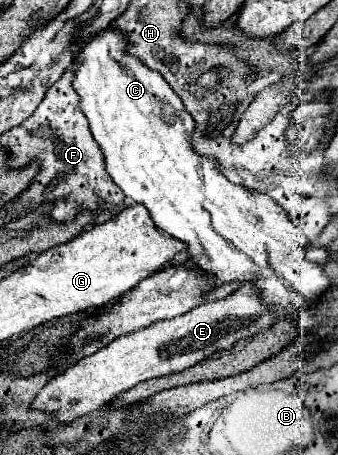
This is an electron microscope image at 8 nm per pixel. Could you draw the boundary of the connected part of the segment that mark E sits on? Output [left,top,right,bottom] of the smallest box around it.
[31,286,275,426]

